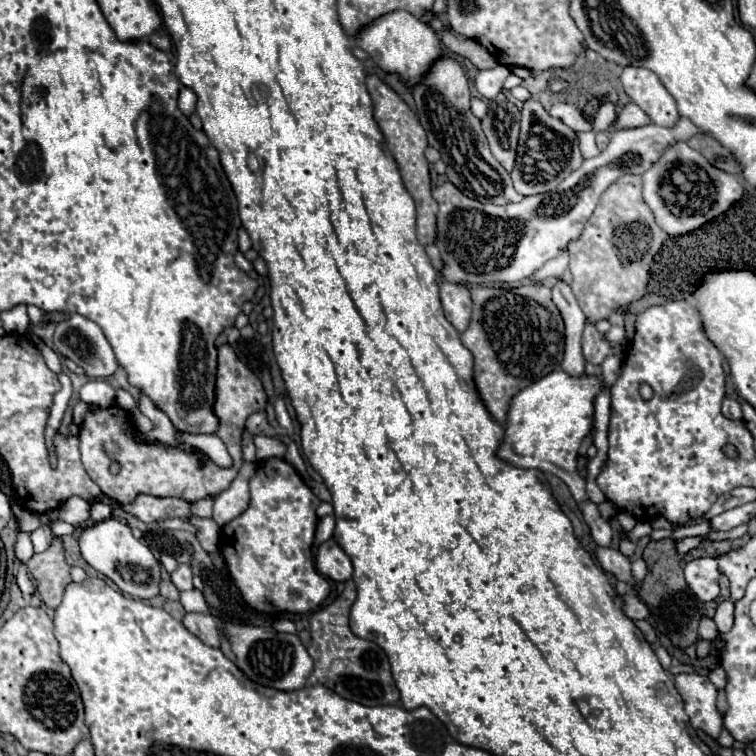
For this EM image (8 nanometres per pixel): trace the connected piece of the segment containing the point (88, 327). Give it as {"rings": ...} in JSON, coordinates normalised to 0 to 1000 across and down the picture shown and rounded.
{"rings":[[[95,415],[90,423],[74,429],[71,463],[77,468],[82,468],[85,474],[106,481],[111,487],[111,495],[119,500],[146,500],[156,489],[153,471],[151,471],[143,450],[140,450],[140,444],[135,442],[135,434],[127,426],[106,418],[106,415]]]}

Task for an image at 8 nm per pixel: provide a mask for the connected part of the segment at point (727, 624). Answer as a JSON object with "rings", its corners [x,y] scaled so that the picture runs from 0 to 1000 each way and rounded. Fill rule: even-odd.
{"rings":[[[958,794],[958,796],[950,799],[947,812],[944,812],[944,823],[947,823],[952,836],[963,836],[968,831],[968,823],[971,823],[971,799],[966,794]]]}

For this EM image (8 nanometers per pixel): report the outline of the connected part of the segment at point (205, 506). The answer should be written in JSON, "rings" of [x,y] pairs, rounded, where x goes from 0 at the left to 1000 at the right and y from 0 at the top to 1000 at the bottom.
{"rings":[[[283,656],[267,659],[267,661],[251,667],[251,677],[259,685],[278,685],[280,683],[280,667],[283,667]]]}

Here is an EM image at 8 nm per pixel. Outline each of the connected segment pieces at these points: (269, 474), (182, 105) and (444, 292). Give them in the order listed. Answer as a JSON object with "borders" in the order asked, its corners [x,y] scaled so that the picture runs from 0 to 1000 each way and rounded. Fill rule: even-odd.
{"borders":[[[[370,606],[341,611],[339,627],[331,635],[331,672],[320,683],[294,696],[291,704],[291,728],[299,741],[299,751],[310,772],[317,778],[323,794],[333,804],[344,810],[405,812],[421,807],[421,802],[431,794],[437,775],[431,765],[418,754],[415,735],[413,735],[413,717],[421,693],[421,683],[418,683],[421,667],[423,659],[413,653],[413,648],[399,638],[399,632],[394,630],[386,614]],[[386,780],[392,780],[394,788],[386,788]]],[[[241,114],[241,116],[238,116],[235,143],[238,143],[246,153],[251,153],[251,151],[257,148],[257,143],[259,143],[259,124],[257,124],[251,116],[246,116],[246,114]]],[[[582,373],[582,397],[590,415],[590,423],[606,437],[614,439],[622,426],[624,415],[624,397],[619,378],[598,376],[598,373]]]]}

